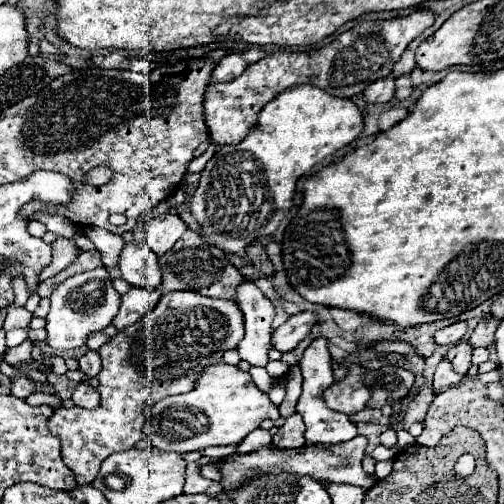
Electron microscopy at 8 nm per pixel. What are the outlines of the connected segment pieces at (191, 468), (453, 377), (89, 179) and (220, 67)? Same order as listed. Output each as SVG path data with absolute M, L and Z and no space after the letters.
M189 464L187 466L187 478L185 478L185 494L211 494L217 496L219 492L223 492L223 488L219 486L219 482L213 480L205 480L199 474L199 464Z
M441 360L437 370L435 370L435 376L433 376L433 390L439 392L439 390L445 390L445 388L451 388L451 386L459 384L459 380L461 380L461 376L455 374L451 364L447 360Z
M95 166L93 170L89 170L85 176L83 176L83 182L85 184L93 184L93 186L103 186L103 184L107 184L107 180L111 182L113 180L113 170L109 170L107 166L103 168L103 166Z
M229 52L229 54L225 54L225 58L221 58L215 64L215 68L211 72L211 82L231 82L237 76L241 76L245 68L247 68L247 62L243 60L243 56Z

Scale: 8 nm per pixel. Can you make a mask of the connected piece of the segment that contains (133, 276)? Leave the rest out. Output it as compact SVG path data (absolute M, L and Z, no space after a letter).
M127 242L123 246L119 256L119 270L123 280L127 280L131 286L155 290L161 284L157 254L141 242Z

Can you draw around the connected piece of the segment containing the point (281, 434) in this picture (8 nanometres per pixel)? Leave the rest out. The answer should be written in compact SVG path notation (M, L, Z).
M293 414L285 420L285 424L279 428L279 432L273 436L273 444L281 448L299 448L305 444L305 424L299 414Z

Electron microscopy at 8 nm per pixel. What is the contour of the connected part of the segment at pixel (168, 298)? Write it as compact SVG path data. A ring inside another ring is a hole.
M175 290L161 296L159 304L149 310L139 322L119 330L105 346L99 348L101 372L99 372L99 392L101 406L97 410L55 410L49 428L61 438L61 456L67 468L73 470L77 484L91 484L99 472L101 462L121 450L133 448L139 440L147 438L143 432L147 410L153 402L163 400L173 394L185 394L195 388L197 378L207 366L217 364L225 350L237 348L243 340L243 312L233 300L211 298L191 290Z

